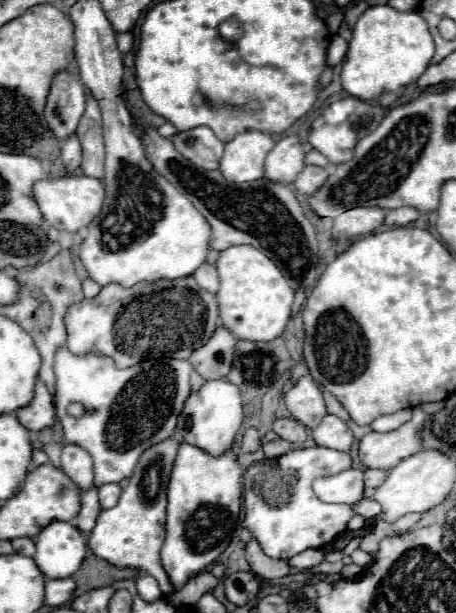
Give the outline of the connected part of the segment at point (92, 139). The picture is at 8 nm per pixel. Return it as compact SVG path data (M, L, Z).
M86 89L86 115L78 125L78 139L82 143L82 171L84 175L104 175L104 137L102 137L102 117L100 107Z

